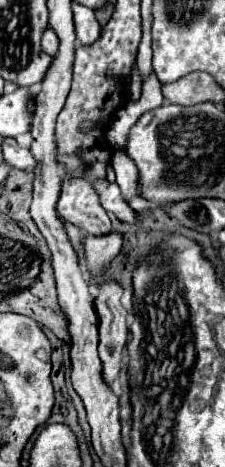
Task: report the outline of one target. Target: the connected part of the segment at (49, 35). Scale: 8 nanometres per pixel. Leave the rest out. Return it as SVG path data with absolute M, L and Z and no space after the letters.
M49 28L49 30L45 30L41 46L43 46L43 50L45 50L49 56L55 56L55 54L57 54L57 48L59 48L59 38L57 38L57 34L53 34L53 30L51 30L51 28Z

